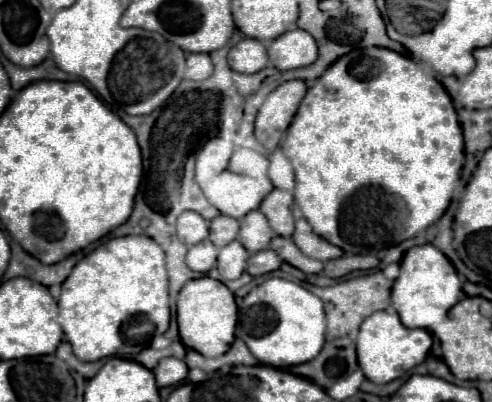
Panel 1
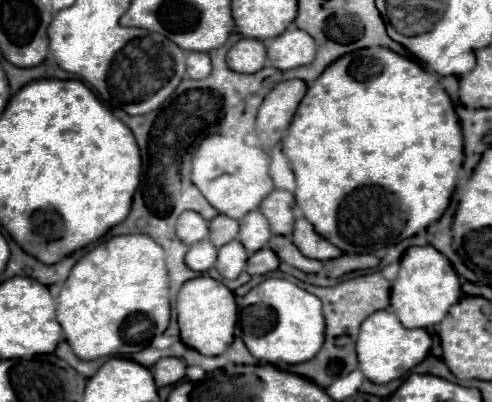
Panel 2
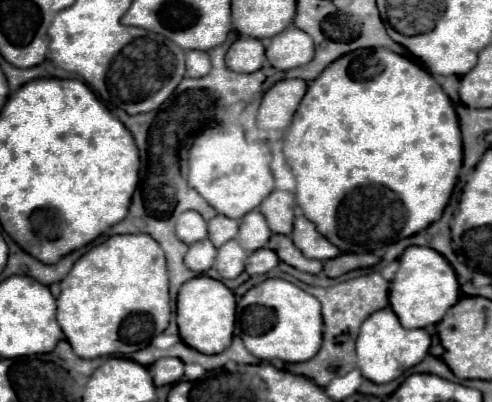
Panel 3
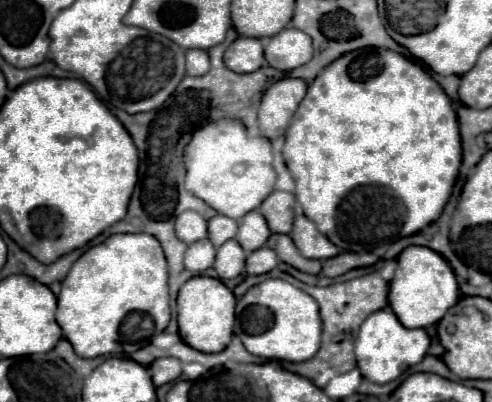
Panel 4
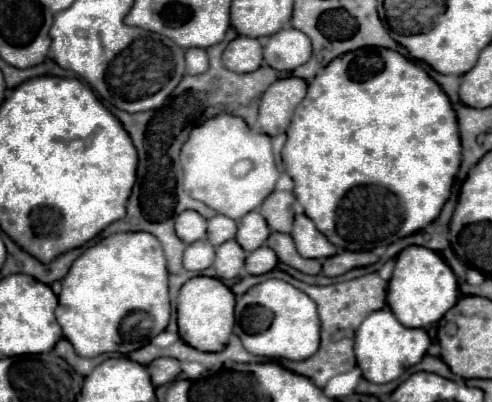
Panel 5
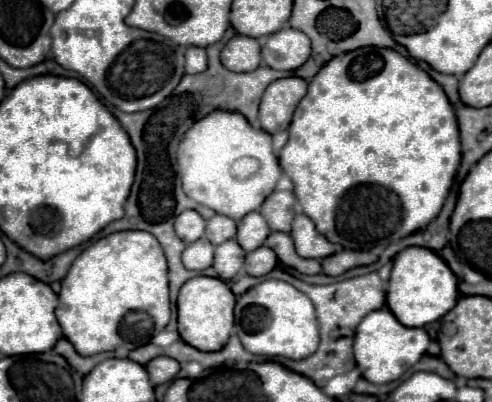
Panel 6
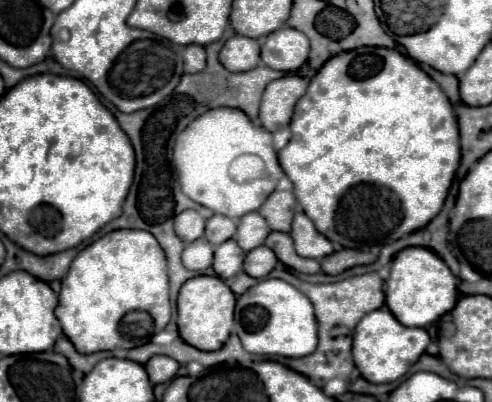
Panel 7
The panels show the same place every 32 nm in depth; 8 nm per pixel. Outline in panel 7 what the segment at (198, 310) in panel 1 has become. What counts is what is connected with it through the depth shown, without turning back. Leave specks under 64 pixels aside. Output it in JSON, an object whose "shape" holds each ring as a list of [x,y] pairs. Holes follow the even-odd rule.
{"shape":[[[194,276],[178,294],[178,332],[184,342],[198,350],[218,350],[230,336],[236,296],[218,276]]]}

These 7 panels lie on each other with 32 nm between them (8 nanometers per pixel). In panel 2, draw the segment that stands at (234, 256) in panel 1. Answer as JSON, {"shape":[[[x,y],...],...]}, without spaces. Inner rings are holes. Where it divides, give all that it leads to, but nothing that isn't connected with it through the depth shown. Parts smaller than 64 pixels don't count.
{"shape":[[[232,240],[232,242],[224,244],[224,248],[218,250],[216,270],[220,272],[222,278],[234,280],[244,270],[246,260],[248,260],[248,252],[244,250],[244,246],[238,240]]]}

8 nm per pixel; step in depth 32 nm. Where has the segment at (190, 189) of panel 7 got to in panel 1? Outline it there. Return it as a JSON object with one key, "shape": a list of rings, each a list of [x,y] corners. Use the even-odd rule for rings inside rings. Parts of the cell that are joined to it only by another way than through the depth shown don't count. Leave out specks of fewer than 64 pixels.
{"shape":[[[214,136],[202,144],[196,156],[196,174],[194,180],[198,182],[204,196],[210,200],[212,206],[216,206],[222,214],[232,218],[242,218],[248,212],[256,210],[260,206],[260,200],[272,192],[272,182],[268,178],[268,158],[256,150],[248,150],[242,146],[236,146],[232,142],[222,142],[222,138]],[[218,146],[224,150],[218,160]]]}

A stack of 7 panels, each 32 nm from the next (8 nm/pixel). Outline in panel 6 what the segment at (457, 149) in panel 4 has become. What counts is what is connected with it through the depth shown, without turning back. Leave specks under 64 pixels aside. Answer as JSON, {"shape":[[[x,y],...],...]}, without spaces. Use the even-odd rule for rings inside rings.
{"shape":[[[358,48],[356,52],[344,52],[340,56],[334,56],[328,64],[322,66],[322,70],[308,84],[308,92],[296,106],[294,118],[290,122],[288,144],[280,150],[280,166],[284,174],[294,182],[294,194],[304,214],[316,224],[316,230],[324,234],[330,242],[350,250],[370,250],[374,246],[386,246],[392,240],[400,240],[416,230],[426,228],[442,210],[454,174],[460,166],[460,140],[458,140],[456,116],[444,90],[414,62],[410,62],[408,58],[390,48]]]}

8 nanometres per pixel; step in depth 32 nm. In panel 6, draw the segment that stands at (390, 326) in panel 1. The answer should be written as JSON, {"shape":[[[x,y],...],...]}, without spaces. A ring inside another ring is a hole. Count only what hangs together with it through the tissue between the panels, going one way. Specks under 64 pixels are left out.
{"shape":[[[384,306],[380,310],[370,312],[356,328],[354,336],[354,360],[362,378],[372,384],[386,384],[398,380],[410,366],[414,366],[424,354],[430,344],[426,330],[422,328],[408,328],[402,326],[396,316]]]}

